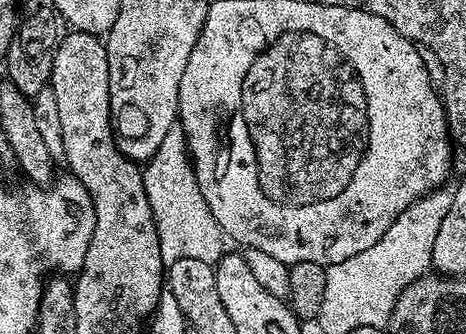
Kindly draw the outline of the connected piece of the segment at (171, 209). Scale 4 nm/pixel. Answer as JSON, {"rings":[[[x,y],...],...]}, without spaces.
{"rings":[[[177,124],[170,128],[142,171],[164,264],[167,266],[180,258],[189,258],[214,266],[226,251],[226,237],[202,197],[188,151],[188,140],[181,126]]]}

